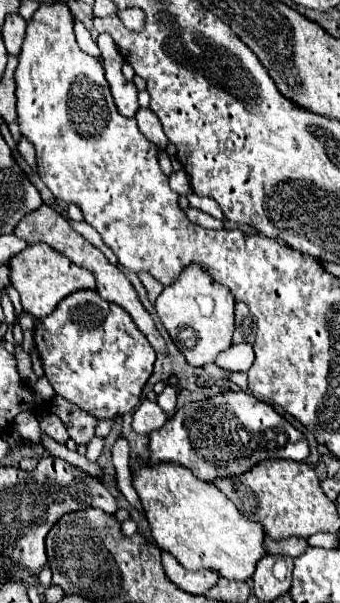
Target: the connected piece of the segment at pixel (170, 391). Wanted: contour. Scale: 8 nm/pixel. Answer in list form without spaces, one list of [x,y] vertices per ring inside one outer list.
[[[165,387],[163,393],[157,397],[157,403],[159,407],[165,411],[165,413],[171,413],[175,409],[175,403],[177,403],[177,391],[173,387]]]

